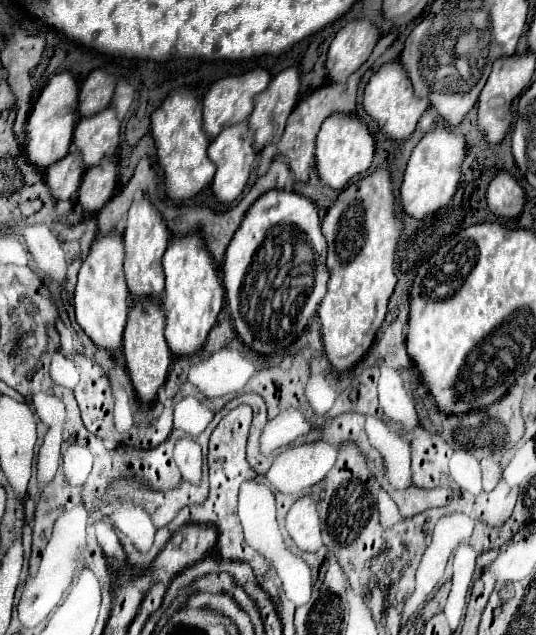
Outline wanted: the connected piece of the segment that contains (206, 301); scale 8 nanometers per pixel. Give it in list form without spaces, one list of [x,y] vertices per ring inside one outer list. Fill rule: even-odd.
[[[196,234],[172,238],[162,266],[166,274],[166,290],[162,294],[162,310],[166,316],[166,342],[174,356],[192,356],[206,344],[208,332],[218,322],[224,300],[220,274],[214,268],[210,254],[202,246],[202,236]]]

